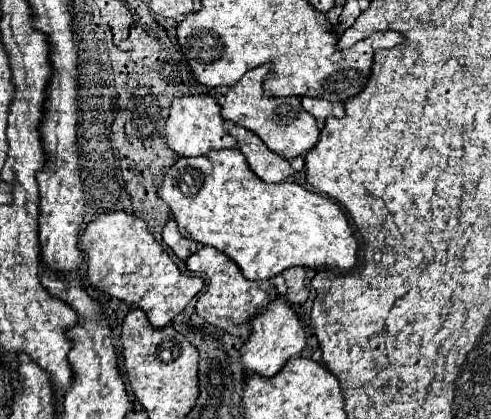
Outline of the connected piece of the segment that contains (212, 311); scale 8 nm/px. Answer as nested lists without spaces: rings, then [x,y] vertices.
[[[201,246],[195,254],[191,254],[185,260],[185,264],[191,272],[199,272],[207,278],[207,288],[195,304],[197,314],[203,320],[207,320],[209,324],[213,324],[233,336],[247,338],[251,332],[251,320],[255,316],[259,316],[261,310],[267,308],[269,302],[273,302],[277,298],[277,290],[269,280],[257,280],[257,282],[245,280],[241,270],[235,266],[235,262],[231,258],[227,258],[223,252],[219,252],[217,248]]]

